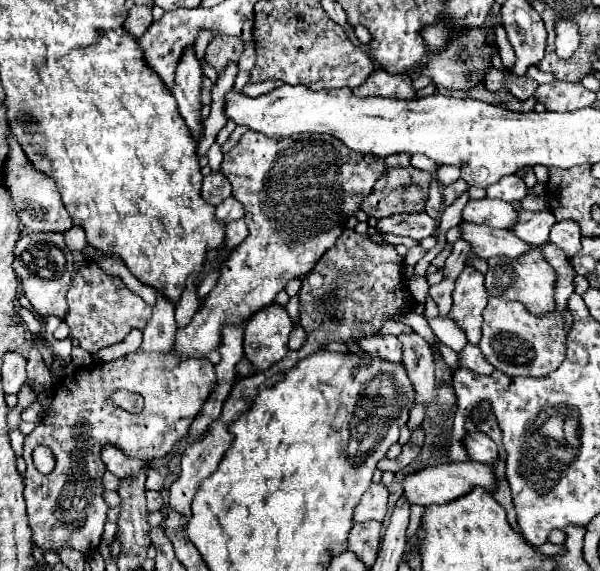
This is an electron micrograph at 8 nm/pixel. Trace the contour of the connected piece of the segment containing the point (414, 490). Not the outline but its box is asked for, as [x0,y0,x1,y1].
[402,461,496,505]

